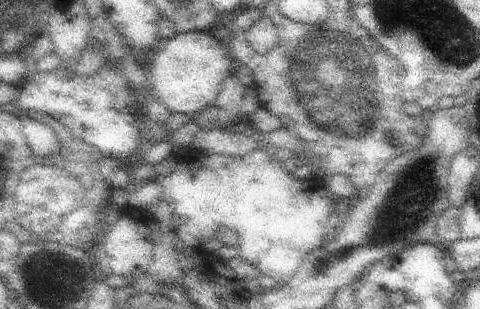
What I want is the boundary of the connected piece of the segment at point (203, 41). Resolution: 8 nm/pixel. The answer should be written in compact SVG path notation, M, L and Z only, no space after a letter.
M208 31L176 33L153 57L152 88L156 98L170 110L188 116L196 116L208 108L222 92L226 78L237 73L238 63L233 51L220 38Z

